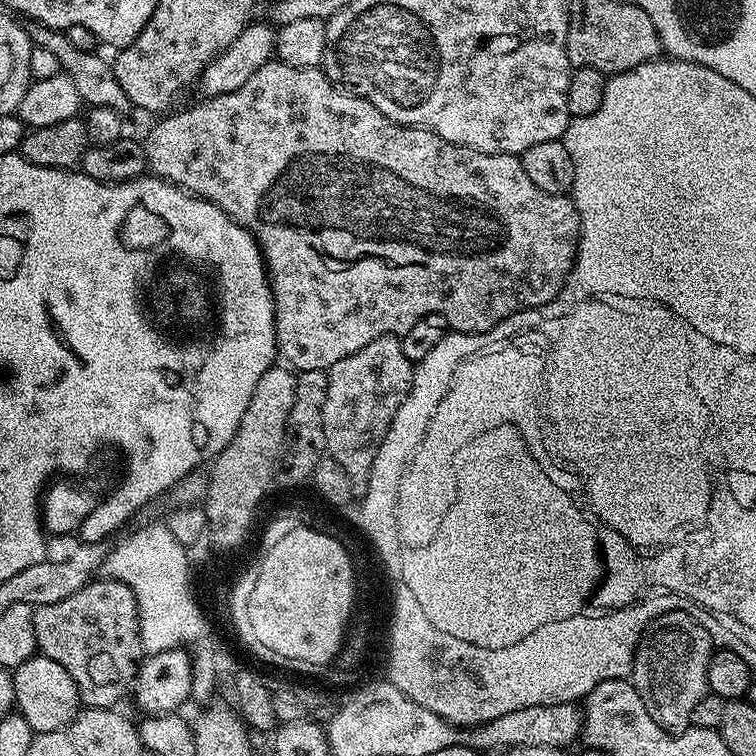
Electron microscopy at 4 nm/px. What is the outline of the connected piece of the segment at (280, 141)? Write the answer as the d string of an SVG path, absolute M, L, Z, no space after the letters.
M273 58L269 60L266 66L262 66L262 70L254 70L254 74L250 74L249 80L242 86L238 86L238 90L230 90L217 96L201 99L201 104L196 104L193 108L184 108L181 112L173 111L171 114L161 115L157 119L160 121L145 136L142 136L144 158L147 167L155 175L170 184L177 184L179 188L191 192L193 196L198 196L201 200L208 200L210 203L216 204L235 224L241 224L248 229L252 237L256 239L256 243L260 245L260 250L264 253L264 263L268 269L268 279L272 285L272 301L274 301L274 314L276 315L276 350L285 365L291 366L297 373L309 372L310 370L323 372L332 368L334 362L342 362L342 358L350 358L350 354L362 350L362 346L370 346L370 342L374 342L374 338L404 336L406 330L410 330L410 326L414 326L414 322L418 322L418 318L430 314L438 314L442 317L453 332L488 332L514 314L525 312L528 308L541 308L543 304L548 304L564 289L564 283L572 274L572 264L576 260L576 247L580 241L580 215L572 199L567 195L546 194L546 190L538 190L538 186L534 186L534 182L530 182L530 178L526 175L526 170L522 166L519 155L486 154L473 148L463 148L454 142L446 142L446 138L434 134L428 128L415 128L413 124L395 124L393 120L386 118L386 114L382 114L382 110L378 110L378 106L374 106L366 98L356 96L350 90L337 86L333 77L329 76L320 68L299 68L298 66L283 64L280 59Z

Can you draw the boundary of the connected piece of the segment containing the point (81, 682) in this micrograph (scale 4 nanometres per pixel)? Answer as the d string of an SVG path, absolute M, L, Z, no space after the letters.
M93 578L70 598L38 606L32 613L39 655L54 658L74 678L84 708L116 708L127 692L129 695L136 670L146 655L140 637L138 602L130 586L117 580Z

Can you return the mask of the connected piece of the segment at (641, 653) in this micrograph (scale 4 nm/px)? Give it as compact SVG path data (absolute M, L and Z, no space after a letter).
M662 612L657 620L643 629L634 648L630 682L638 690L642 702L646 702L650 718L654 718L654 722L662 725L668 732L679 733L691 725L694 706L697 706L699 700L708 692L708 667L713 651L711 632L707 632L689 612Z

